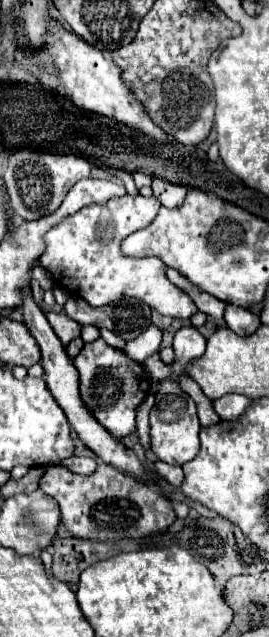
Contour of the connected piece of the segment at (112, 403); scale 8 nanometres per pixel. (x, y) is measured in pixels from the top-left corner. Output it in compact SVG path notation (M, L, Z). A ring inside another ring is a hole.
M102 338L84 344L82 352L74 358L74 366L80 372L80 394L88 410L96 420L116 438L128 436L136 430L136 408L142 398L150 392L150 374L138 362L130 360L124 352L110 348ZM142 374L144 374L144 394L142 394Z

